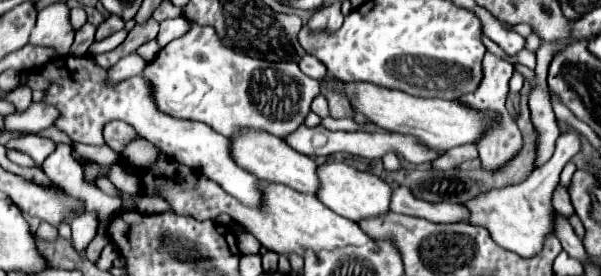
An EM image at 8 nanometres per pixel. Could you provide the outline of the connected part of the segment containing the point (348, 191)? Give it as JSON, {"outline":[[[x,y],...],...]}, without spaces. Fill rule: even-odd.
{"outline":[[[325,162],[317,166],[317,178],[321,180],[321,188],[317,188],[319,200],[333,212],[341,214],[343,218],[349,218],[353,222],[359,222],[361,218],[379,216],[389,210],[391,200],[391,186],[383,182],[379,176],[355,170],[353,166],[347,166],[343,162]]]}

